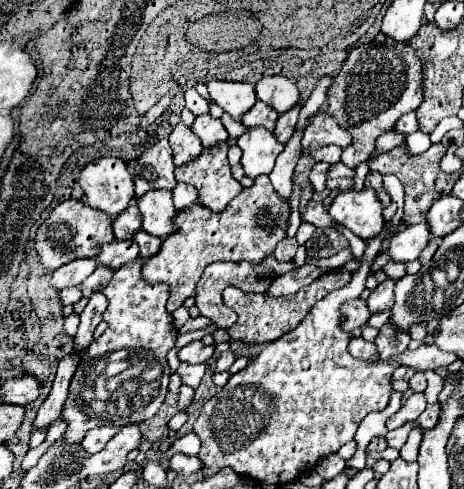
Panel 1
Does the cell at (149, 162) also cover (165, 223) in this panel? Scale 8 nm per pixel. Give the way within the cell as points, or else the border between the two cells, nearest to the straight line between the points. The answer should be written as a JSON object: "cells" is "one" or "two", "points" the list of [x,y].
{"cells":"two","points":[[136,201],[139,198],[141,198],[143,194],[146,194],[147,192],[153,190],[165,189],[172,191]]}

